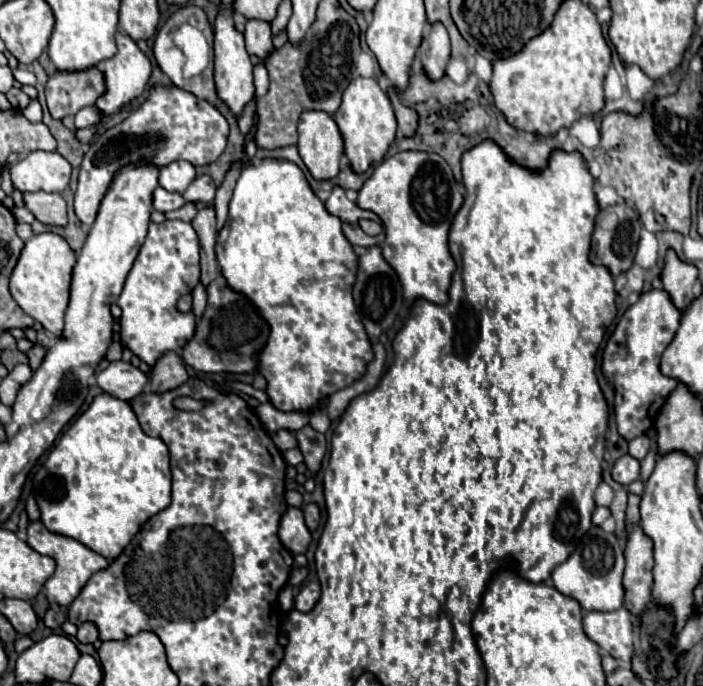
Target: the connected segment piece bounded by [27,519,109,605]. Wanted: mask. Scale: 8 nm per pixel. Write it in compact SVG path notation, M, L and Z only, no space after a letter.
M31 521L29 527L27 527L27 543L41 555L49 555L55 563L57 563L57 569L55 573L49 577L49 581L45 583L43 591L47 595L47 599L55 605L71 605L71 601L79 595L79 591L83 589L83 585L87 583L87 579L105 569L109 565L109 561L105 557L101 557L99 553L91 551L89 547L81 545L79 541L71 539L71 537L63 537L63 535L57 535L57 533L49 533L43 525L43 521Z

